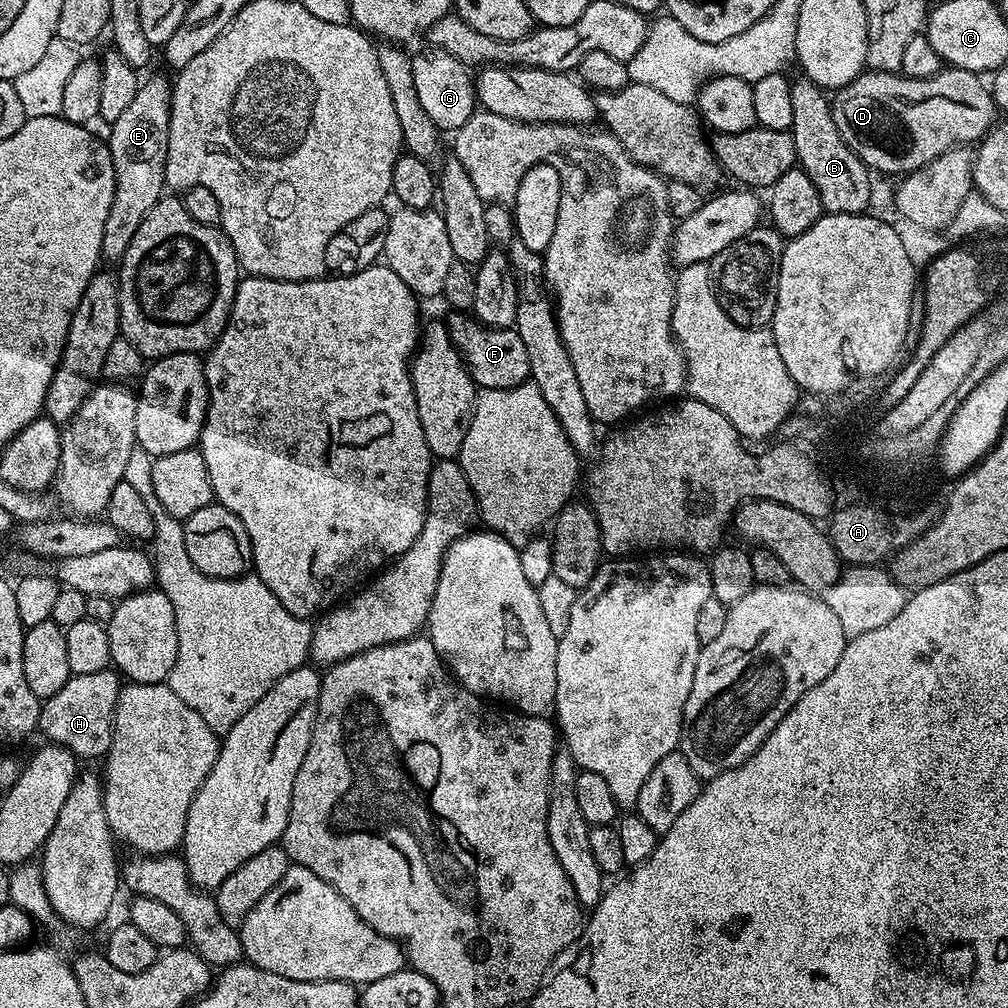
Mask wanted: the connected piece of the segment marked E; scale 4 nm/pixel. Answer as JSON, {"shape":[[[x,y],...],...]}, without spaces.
{"shape":[[[152,76],[141,83],[136,91],[136,97],[130,101],[130,106],[107,129],[106,143],[110,150],[110,158],[114,162],[116,175],[116,193],[110,206],[110,214],[106,214],[106,226],[102,226],[101,257],[105,261],[119,262],[124,259],[130,241],[138,234],[138,226],[142,226],[142,218],[150,214],[150,210],[165,195],[164,167],[166,166],[166,146],[170,134],[170,106],[172,105],[172,80],[164,76]]]}

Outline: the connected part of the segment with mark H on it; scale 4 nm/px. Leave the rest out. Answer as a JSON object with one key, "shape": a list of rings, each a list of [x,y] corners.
{"shape":[[[111,667],[94,674],[69,676],[66,686],[62,686],[58,694],[47,697],[41,703],[39,735],[44,735],[45,741],[70,750],[81,761],[99,761],[107,757],[112,745],[112,713],[116,710],[121,687],[121,673]]]}

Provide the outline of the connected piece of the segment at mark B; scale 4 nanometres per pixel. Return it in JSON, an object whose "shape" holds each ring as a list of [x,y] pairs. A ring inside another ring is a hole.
{"shape":[[[807,78],[799,79],[793,79],[790,86],[790,103],[794,109],[794,122],[790,131],[794,138],[799,167],[804,169],[804,173],[814,182],[814,186],[818,186],[818,194],[822,198],[825,213],[867,213],[868,203],[872,200],[873,177],[870,170],[858,158],[858,154],[850,150],[842,134],[838,134],[838,126],[832,113],[832,102],[825,89],[819,88],[815,82]]]}

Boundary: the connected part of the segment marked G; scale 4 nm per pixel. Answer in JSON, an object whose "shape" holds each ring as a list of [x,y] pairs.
{"shape":[[[428,46],[425,52],[412,56],[414,70],[414,90],[418,93],[418,102],[422,110],[430,114],[431,120],[440,127],[441,133],[455,134],[459,128],[466,126],[469,118],[478,111],[476,99],[476,82],[469,65],[458,58],[446,54],[443,48]]]}

